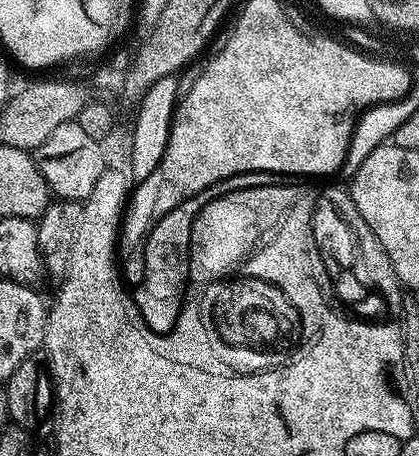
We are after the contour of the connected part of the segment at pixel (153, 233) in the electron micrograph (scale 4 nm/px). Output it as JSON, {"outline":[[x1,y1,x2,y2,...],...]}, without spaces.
{"outline":[[233,174,231,178,225,178,222,182,212,184,208,188,204,188,204,192,184,200,176,208,172,208,172,212,168,212,151,228,149,234,146,235,146,247,142,253,144,279,146,280,139,286,133,287,132,290,134,303,138,305,138,315,144,320,144,324,149,330,157,334,169,334,172,327,178,323,178,315,174,312,171,312,163,322,158,322,158,286,156,283,150,282,154,274,154,262,174,262,179,276,183,280,189,279,188,248,192,236,192,220,198,215,200,208,204,208,204,204,210,202,213,198,219,198,222,194,227,194,229,190,247,190,250,186,268,186,271,185,271,182,272,178,269,174]]}

